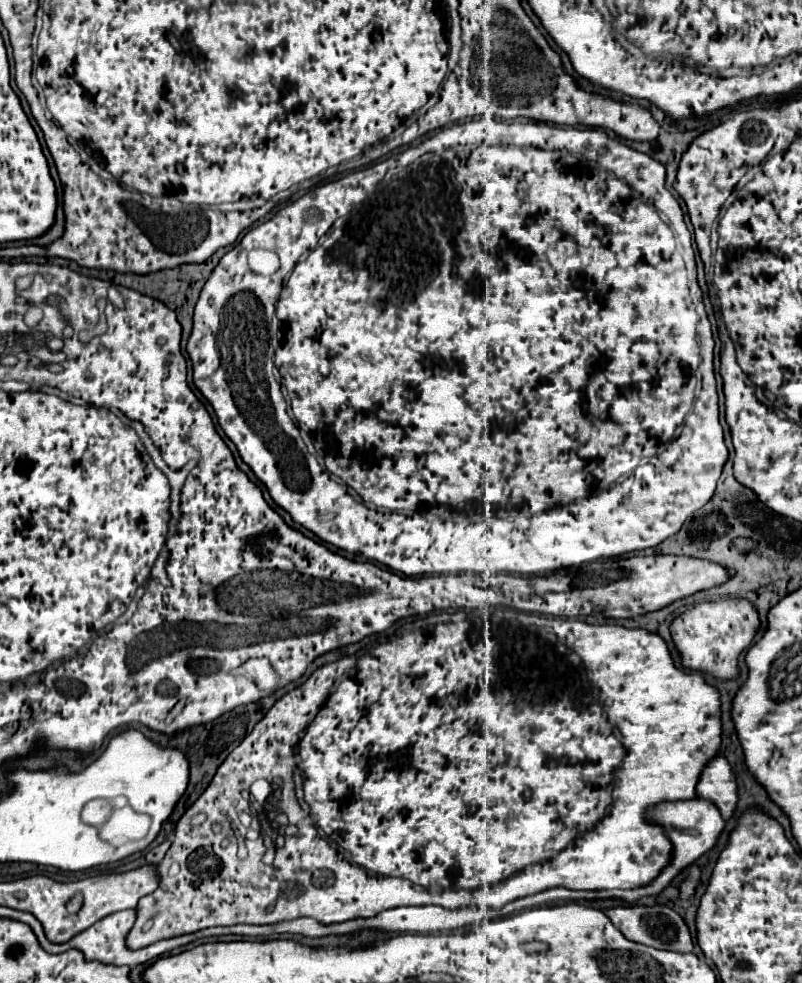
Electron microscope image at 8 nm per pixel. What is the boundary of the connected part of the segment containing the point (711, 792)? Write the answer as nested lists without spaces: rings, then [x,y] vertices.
[[[718,753],[714,759],[710,759],[704,765],[698,785],[696,785],[696,793],[698,797],[712,801],[718,807],[722,819],[732,817],[736,809],[736,801],[738,801],[736,779],[722,753]]]

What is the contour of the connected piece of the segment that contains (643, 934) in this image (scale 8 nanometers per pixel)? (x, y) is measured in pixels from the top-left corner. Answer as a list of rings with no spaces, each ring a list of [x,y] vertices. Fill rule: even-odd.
[[[644,905],[610,907],[610,909],[604,909],[604,913],[608,915],[608,919],[626,937],[630,937],[630,941],[644,943],[644,945],[654,947],[654,949],[668,949],[668,951],[678,951],[678,953],[692,951],[692,937],[690,937],[688,925],[684,923],[684,919],[676,911],[672,911],[666,905],[652,905],[652,907],[644,907]]]

